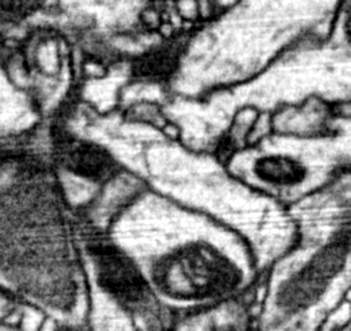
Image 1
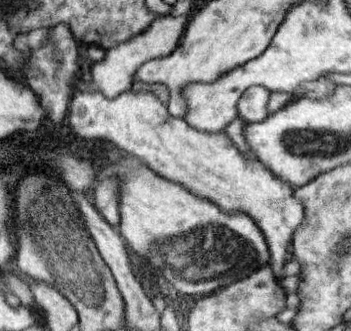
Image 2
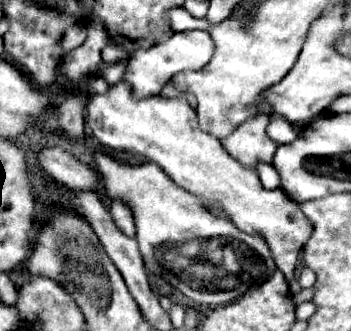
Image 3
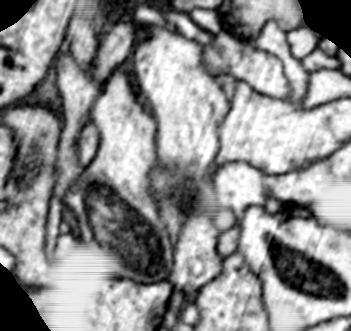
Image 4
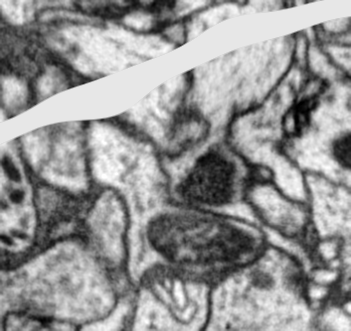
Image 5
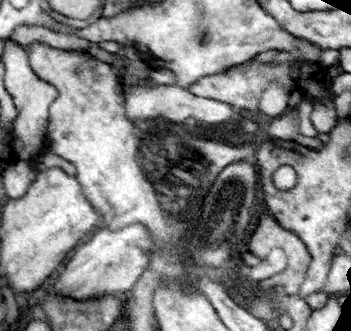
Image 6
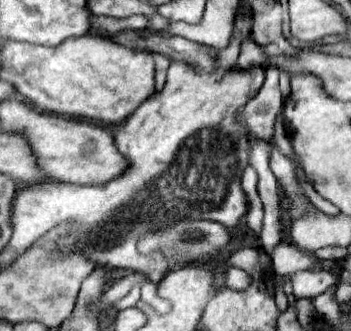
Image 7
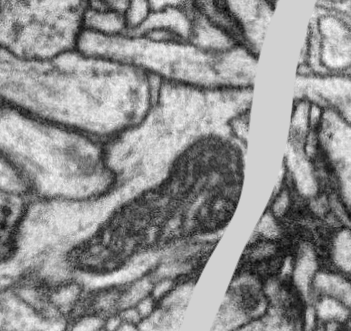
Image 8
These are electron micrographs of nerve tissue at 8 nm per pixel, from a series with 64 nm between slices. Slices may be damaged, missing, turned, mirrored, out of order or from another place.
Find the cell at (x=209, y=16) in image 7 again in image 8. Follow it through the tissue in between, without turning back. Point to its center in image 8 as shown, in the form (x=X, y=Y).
(x=207, y=36)

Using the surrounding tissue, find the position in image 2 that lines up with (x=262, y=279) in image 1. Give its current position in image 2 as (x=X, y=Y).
(x=288, y=259)

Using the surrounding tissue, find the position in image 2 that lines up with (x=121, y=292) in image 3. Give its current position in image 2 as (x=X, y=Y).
(x=111, y=288)

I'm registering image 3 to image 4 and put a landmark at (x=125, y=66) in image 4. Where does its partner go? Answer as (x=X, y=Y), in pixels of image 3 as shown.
(x=89, y=143)

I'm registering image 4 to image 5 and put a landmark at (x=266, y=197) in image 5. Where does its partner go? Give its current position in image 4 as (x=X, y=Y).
(x=200, y=241)

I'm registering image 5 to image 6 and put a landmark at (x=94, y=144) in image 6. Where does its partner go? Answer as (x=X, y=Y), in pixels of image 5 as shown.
(x=211, y=98)

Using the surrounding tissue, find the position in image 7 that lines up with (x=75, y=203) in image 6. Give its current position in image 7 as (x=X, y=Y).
(x=132, y=100)

